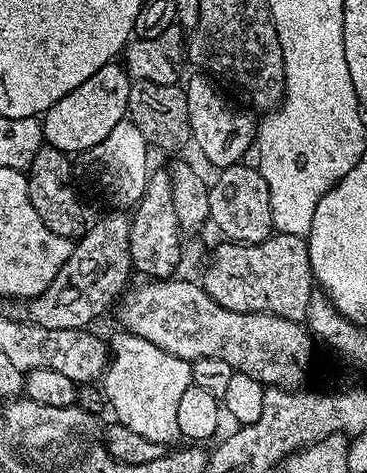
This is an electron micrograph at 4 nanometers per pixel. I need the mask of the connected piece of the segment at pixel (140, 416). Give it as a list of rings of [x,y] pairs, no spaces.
[[[118,332],[114,339],[109,339],[108,350],[108,365],[100,386],[108,406],[114,409],[116,422],[164,447],[179,441],[182,433],[176,415],[180,396],[192,385],[190,363],[164,352],[164,348],[156,348],[156,344],[148,344],[148,340],[140,336],[125,332]]]

